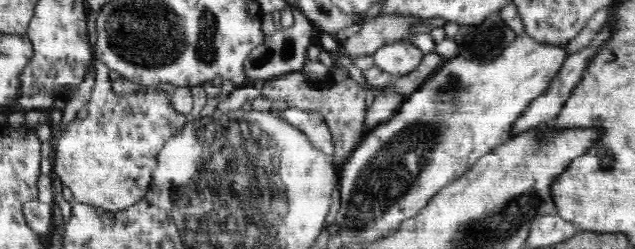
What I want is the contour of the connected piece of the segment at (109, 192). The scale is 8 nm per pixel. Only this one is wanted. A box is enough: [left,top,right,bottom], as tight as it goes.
[52,59,208,215]

